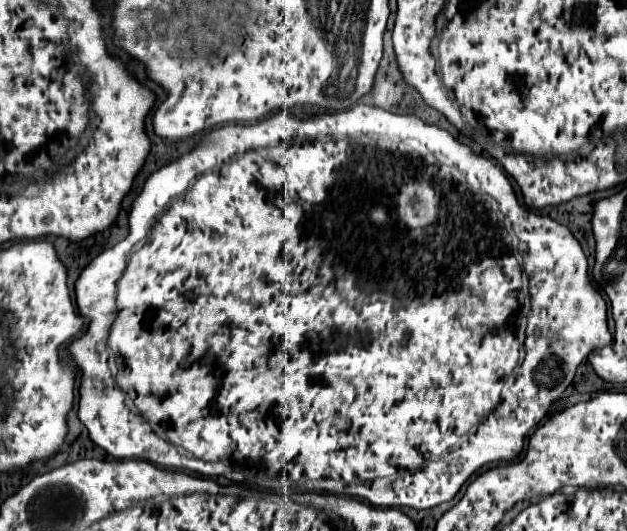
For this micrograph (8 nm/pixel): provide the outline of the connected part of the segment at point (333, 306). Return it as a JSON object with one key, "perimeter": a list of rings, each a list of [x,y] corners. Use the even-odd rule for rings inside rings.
{"perimeter":[[[357,104],[357,106],[353,106],[353,108],[349,108],[349,110],[343,110],[343,112],[333,112],[333,114],[313,114],[313,116],[295,116],[295,114],[291,114],[291,112],[289,112],[289,110],[279,110],[279,112],[277,112],[277,114],[273,114],[273,116],[269,116],[269,118],[265,118],[265,120],[261,120],[261,122],[257,122],[257,124],[251,124],[251,126],[239,126],[239,125],[236,125],[236,126],[234,126],[234,125],[230,125],[230,126],[226,126],[226,127],[222,127],[222,128],[219,128],[219,129],[215,129],[215,130],[212,130],[212,131],[210,131],[210,132],[208,132],[208,133],[205,133],[205,134],[204,134],[204,136],[203,136],[203,137],[202,137],[202,138],[201,138],[201,139],[200,139],[200,140],[199,140],[199,143],[198,143],[198,144],[199,144],[199,145],[198,145],[198,146],[197,146],[197,147],[196,147],[196,148],[194,148],[194,149],[192,149],[192,150],[191,150],[191,152],[187,152],[187,154],[183,154],[183,156],[179,156],[179,158],[177,158],[177,160],[173,160],[173,162],[169,162],[169,164],[167,164],[167,166],[163,166],[163,168],[161,168],[161,170],[157,170],[157,172],[153,172],[153,174],[151,174],[151,176],[149,176],[149,178],[147,178],[147,182],[145,182],[145,186],[143,186],[143,190],[141,190],[141,194],[139,194],[139,196],[137,196],[137,200],[135,200],[135,202],[133,202],[133,208],[131,208],[131,214],[129,214],[129,236],[127,236],[127,238],[125,238],[125,240],[123,240],[123,242],[119,242],[119,244],[115,244],[115,246],[113,246],[113,248],[109,248],[109,249],[107,249],[107,250],[105,250],[105,252],[101,252],[101,254],[99,254],[99,256],[97,256],[97,258],[93,258],[93,260],[91,260],[91,262],[89,262],[89,266],[87,266],[87,268],[85,268],[85,270],[83,270],[83,272],[81,272],[81,276],[79,276],[79,278],[77,278],[77,282],[75,282],[75,302],[77,302],[77,308],[79,308],[79,314],[81,314],[81,316],[83,316],[83,318],[85,318],[85,320],[89,320],[89,322],[87,322],[87,328],[85,328],[85,332],[83,332],[83,334],[81,334],[81,336],[77,336],[77,338],[75,338],[75,340],[73,340],[73,342],[71,342],[71,344],[69,344],[69,346],[67,346],[67,354],[69,354],[69,356],[71,356],[71,360],[73,360],[73,364],[75,364],[75,366],[77,366],[77,368],[79,368],[79,370],[81,370],[81,384],[79,384],[79,408],[77,408],[77,416],[79,416],[79,420],[81,420],[81,422],[83,422],[83,424],[85,424],[85,428],[87,428],[87,430],[89,430],[89,436],[91,436],[91,440],[93,440],[93,442],[95,442],[95,444],[97,444],[97,446],[101,446],[101,448],[103,448],[103,450],[105,450],[105,452],[107,452],[107,454],[111,454],[111,456],[115,456],[115,458],[141,458],[141,460],[149,460],[149,462],[153,462],[153,464],[157,464],[157,466],[163,466],[163,468],[171,468],[171,470],[185,470],[185,472],[195,472],[195,474],[201,474],[201,476],[215,476],[215,474],[221,474],[221,468],[219,468],[219,464],[223,464],[223,466],[227,466],[227,468],[229,468],[229,470],[233,470],[233,472],[239,472],[239,482],[249,482],[249,484],[261,484],[261,486],[263,486],[263,484],[265,484],[265,488],[271,488],[271,486],[267,486],[267,484],[269,484],[269,482],[271,482],[271,480],[275,480],[275,476],[279,476],[279,474],[285,474],[285,476],[287,476],[287,478],[289,478],[289,482],[293,482],[293,484],[295,484],[295,486],[297,486],[297,488],[301,488],[301,490],[307,490],[307,492],[335,492],[335,494],[343,494],[343,492],[345,492],[345,494],[349,494],[349,496],[359,496],[359,498],[365,498],[365,500],[367,500],[367,502],[369,502],[369,504],[373,504],[373,506],[379,506],[379,508],[393,508],[393,506],[409,506],[409,508],[417,508],[417,510],[425,510],[425,508],[433,508],[433,506],[439,506],[439,504],[441,504],[441,502],[449,502],[449,500],[453,500],[453,498],[455,498],[455,494],[457,494],[457,492],[459,492],[459,488],[461,488],[461,486],[463,486],[463,484],[465,484],[465,482],[467,482],[467,480],[469,480],[469,478],[471,478],[471,476],[473,476],[473,474],[475,474],[475,472],[477,472],[477,470],[479,470],[479,468],[483,468],[483,466],[487,466],[487,464],[495,464],[495,462],[497,462],[497,464],[503,464],[503,462],[511,462],[511,460],[515,460],[515,458],[517,458],[517,456],[519,456],[519,454],[521,454],[521,450],[523,450],[523,444],[525,444],[525,436],[527,436],[527,434],[529,434],[529,430],[533,430],[533,428],[537,428],[537,424],[539,424],[539,422],[541,422],[541,418],[543,418],[543,416],[545,416],[545,414],[547,414],[547,410],[549,410],[549,406],[551,406],[551,404],[553,404],[553,400],[557,400],[557,398],[559,398],[559,396],[561,396],[561,392],[563,392],[563,390],[565,390],[565,386],[569,386],[569,384],[571,384],[571,382],[573,382],[573,376],[575,376],[575,370],[577,370],[577,366],[579,366],[579,364],[581,364],[581,362],[583,362],[583,358],[587,358],[587,354],[589,354],[589,352],[591,352],[591,350],[595,350],[595,348],[601,348],[601,346],[605,346],[605,344],[609,344],[609,342],[611,342],[611,332],[609,332],[609,326],[607,326],[607,306],[605,306],[605,300],[603,300],[603,298],[601,298],[601,294],[599,294],[599,292],[597,292],[597,290],[595,290],[595,288],[593,288],[593,284],[591,284],[591,278],[589,278],[589,266],[587,266],[587,256],[585,256],[585,252],[583,252],[583,248],[581,248],[581,244],[579,244],[579,242],[577,242],[577,240],[575,240],[575,236],[573,236],[573,234],[571,234],[571,232],[569,232],[569,230],[567,230],[567,228],[565,228],[565,226],[561,226],[561,224],[559,224],[559,222],[555,222],[555,220],[553,220],[553,218],[549,218],[549,216],[541,216],[541,214],[533,214],[533,212],[529,212],[529,210],[525,210],[525,208],[523,208],[523,206],[521,206],[521,204],[519,204],[519,202],[517,202],[517,198],[515,198],[515,192],[511,192],[511,184],[509,184],[509,178],[507,178],[507,176],[503,176],[503,172],[501,172],[501,170],[499,170],[499,166],[497,166],[497,164],[495,164],[495,162],[493,162],[493,160],[487,160],[487,158],[483,158],[483,156],[475,156],[475,154],[471,154],[471,150],[469,150],[469,148],[467,148],[467,146],[463,146],[463,144],[459,144],[459,142],[457,142],[457,140],[455,140],[455,138],[453,138],[453,136],[451,136],[451,134],[449,134],[449,132],[447,132],[447,130],[441,130],[441,128],[437,128],[437,126],[429,126],[429,124],[425,124],[425,122],[423,122],[423,120],[419,120],[419,118],[417,118],[417,116],[411,116],[411,114],[393,114],[393,112],[387,112],[387,110],[383,110],[383,108],[375,108],[375,106],[367,106],[367,104]],[[445,178],[449,178],[449,180],[447,180],[447,184],[441,184],[441,188],[443,188],[443,186],[445,186],[445,188],[449,188],[449,198],[447,198],[447,202],[449,202],[449,204],[451,204],[451,224],[459,224],[459,226],[457,226],[457,228],[455,228],[455,230],[451,230],[451,232],[445,232],[445,234],[443,234],[443,236],[439,236],[439,246],[435,246],[435,242],[431,242],[431,240],[433,240],[433,236],[431,236],[431,232],[427,232],[427,230],[425,230],[425,228],[415,228],[415,222],[413,222],[413,226],[411,226],[411,218],[409,218],[409,220],[407,220],[407,218],[403,218],[403,216],[399,216],[399,214],[397,214],[397,208],[399,208],[399,198],[401,198],[401,196],[403,196],[403,194],[401,194],[401,192],[421,192],[421,190],[419,190],[419,184],[417,184],[417,182],[423,182],[423,180],[427,180],[427,182],[429,182],[429,190],[431,190],[431,192],[439,192],[439,182],[441,182],[441,180],[445,180]],[[515,234],[517,234],[517,238],[519,238],[519,252],[521,252],[521,256],[523,256],[523,268],[525,268],[525,270],[527,270],[527,278],[529,278],[529,294],[531,294],[531,310],[529,310],[529,320],[527,320],[527,338],[525,338],[525,358],[523,358],[523,362],[521,362],[521,366],[519,366],[519,340],[517,340],[517,314],[519,314],[519,302],[517,302],[517,296],[519,296],[519,284],[521,284],[521,272],[523,272],[523,270],[521,270],[521,262],[519,262],[519,252],[517,252],[517,238],[515,238]]]}

